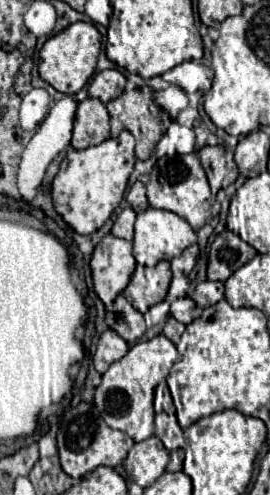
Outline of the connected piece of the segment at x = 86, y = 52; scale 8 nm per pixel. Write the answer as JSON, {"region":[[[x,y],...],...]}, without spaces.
{"region":[[[75,22],[63,32],[51,36],[39,52],[39,74],[55,90],[63,94],[77,94],[93,76],[97,56],[101,52],[101,34],[91,22]]]}

